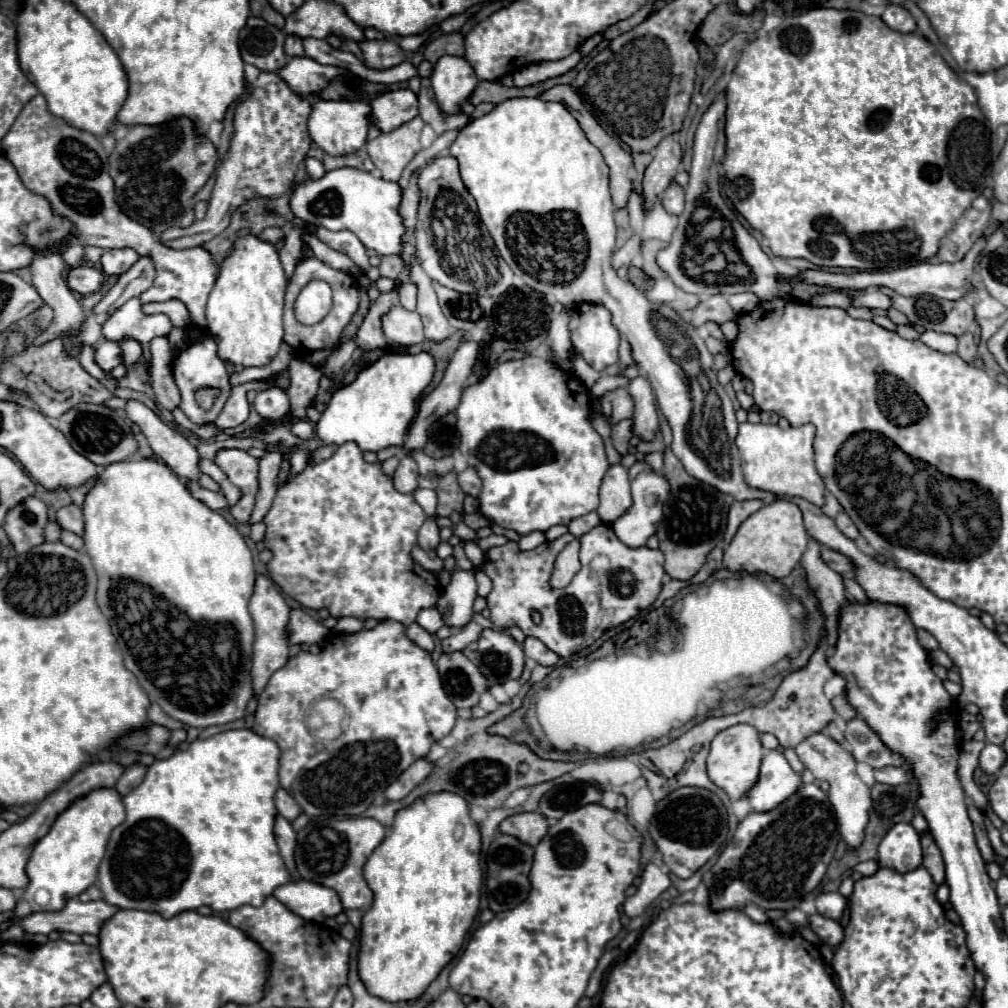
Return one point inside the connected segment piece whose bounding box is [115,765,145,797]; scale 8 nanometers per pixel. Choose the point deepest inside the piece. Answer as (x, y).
(130, 778)

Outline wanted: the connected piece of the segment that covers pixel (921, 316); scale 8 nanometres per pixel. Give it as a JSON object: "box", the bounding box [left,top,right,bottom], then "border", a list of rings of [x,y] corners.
{"box":[891,293,975,337],"border":[[[897,293],[891,299],[893,307],[905,313],[911,323],[937,333],[949,333],[959,337],[967,333],[975,321],[973,307],[965,299],[947,301],[935,299],[933,295],[903,297]]]}

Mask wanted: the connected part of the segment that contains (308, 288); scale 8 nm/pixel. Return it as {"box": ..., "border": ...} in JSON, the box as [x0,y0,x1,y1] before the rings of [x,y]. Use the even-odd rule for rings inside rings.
{"box":[295,281,331,325],"border":[[[323,281],[307,283],[297,295],[295,317],[305,325],[319,323],[319,319],[323,319],[323,315],[327,315],[329,309],[331,309],[331,287],[327,287],[327,283]]]}

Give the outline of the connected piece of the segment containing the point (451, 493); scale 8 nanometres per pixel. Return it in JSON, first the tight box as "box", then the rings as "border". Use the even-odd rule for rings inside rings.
{"box":[437,471,465,515],"border":[[[453,471],[439,479],[437,497],[439,497],[437,515],[449,515],[451,511],[461,511],[463,509],[465,493],[461,491],[461,487],[457,483],[457,475]]]}

